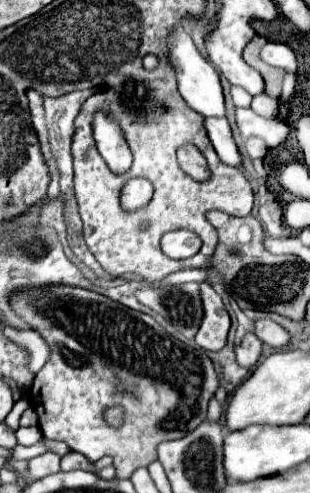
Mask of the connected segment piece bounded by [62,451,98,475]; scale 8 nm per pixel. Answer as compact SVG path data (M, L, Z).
M74 451L62 457L62 471L72 471L72 469L84 469L98 475L98 469L92 463L84 463L84 455L76 455Z

